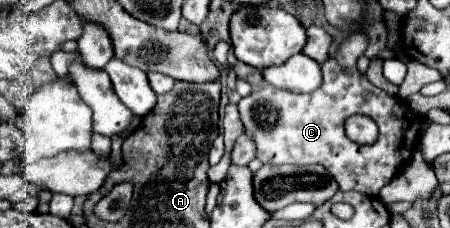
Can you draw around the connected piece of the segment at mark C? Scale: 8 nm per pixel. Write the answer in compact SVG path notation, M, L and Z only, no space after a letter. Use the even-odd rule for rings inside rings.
M349 34L337 56L321 64L323 84L311 94L277 90L265 84L241 98L241 122L245 132L255 138L257 158L263 164L321 164L331 172L339 190L357 190L367 196L377 196L379 190L397 176L413 154L419 138L419 120L409 106L385 90L375 88L357 72L355 62L365 48L365 34ZM353 114L365 114L375 120L379 126L379 140L375 144L361 146L345 136L345 120Z

